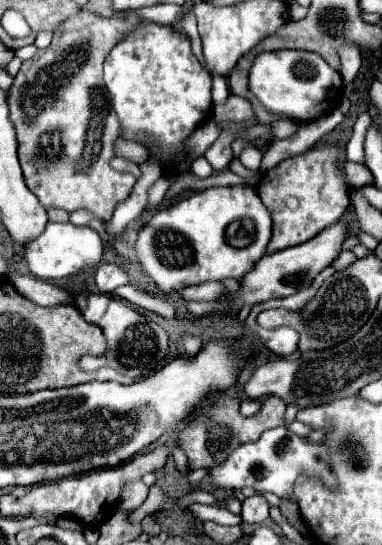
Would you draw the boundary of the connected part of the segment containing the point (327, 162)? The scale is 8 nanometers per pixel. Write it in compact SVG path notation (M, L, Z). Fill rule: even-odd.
M321 144L283 160L279 166L263 172L255 190L257 194L261 190L259 198L273 218L273 236L267 254L311 240L335 224L349 206L349 184L339 174L339 148L335 144Z

